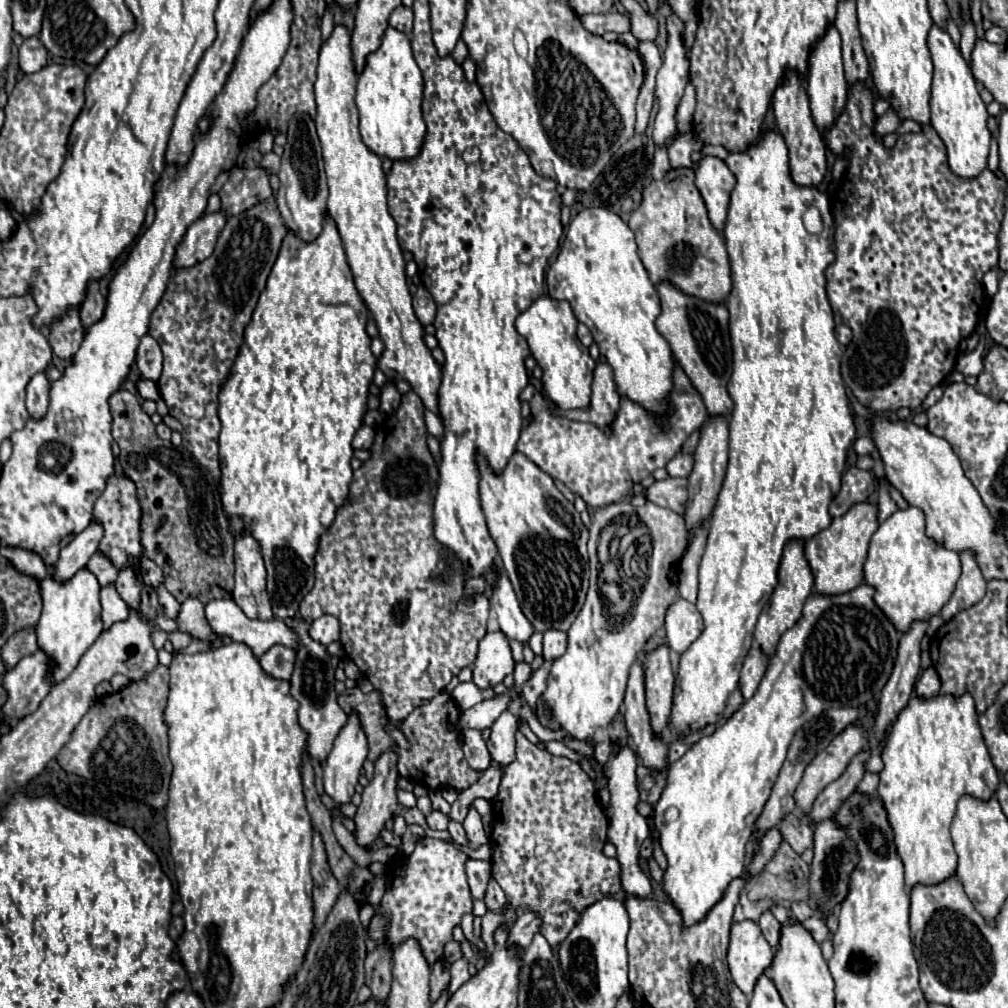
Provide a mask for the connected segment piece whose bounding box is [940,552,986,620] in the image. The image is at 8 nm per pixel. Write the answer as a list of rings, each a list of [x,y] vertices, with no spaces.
[[[962,552],[960,560],[962,560],[962,574],[958,578],[958,584],[956,584],[950,600],[940,610],[940,616],[944,620],[950,620],[960,610],[970,608],[986,594],[986,580],[974,560],[974,552]]]

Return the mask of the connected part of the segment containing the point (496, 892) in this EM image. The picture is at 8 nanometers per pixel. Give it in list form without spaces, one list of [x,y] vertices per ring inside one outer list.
[[[490,878],[490,882],[488,882],[486,894],[484,894],[484,904],[488,910],[494,910],[494,912],[500,912],[506,904],[506,896],[494,878]]]

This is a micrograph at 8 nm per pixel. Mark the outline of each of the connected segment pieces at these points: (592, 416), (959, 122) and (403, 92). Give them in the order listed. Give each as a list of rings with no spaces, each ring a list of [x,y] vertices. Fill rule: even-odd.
[[[600,356],[596,362],[596,368],[594,368],[594,376],[592,376],[590,406],[584,410],[567,411],[554,407],[553,414],[564,416],[570,420],[592,422],[600,428],[608,428],[608,424],[614,420],[618,404],[620,404],[620,396],[616,392],[612,368],[606,364],[606,358]]]
[[[932,24],[928,32],[928,50],[934,62],[934,80],[930,92],[930,124],[946,144],[948,164],[952,172],[962,178],[974,178],[988,164],[990,132],[986,128],[986,104],[982,102],[976,90],[976,80],[970,72],[968,62],[962,58],[958,46],[952,42],[950,34],[944,28]]]
[[[388,28],[382,36],[382,44],[376,52],[368,54],[364,70],[358,76],[358,86],[356,86],[356,106],[360,112],[360,134],[364,144],[376,152],[378,156],[388,156],[390,160],[404,160],[412,158],[420,152],[424,134],[426,134],[426,124],[422,118],[422,72],[412,56],[410,40],[404,32],[398,32],[396,28]]]

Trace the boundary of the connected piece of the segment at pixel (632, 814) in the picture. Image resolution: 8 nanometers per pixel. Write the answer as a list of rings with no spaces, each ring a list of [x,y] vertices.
[[[622,746],[618,752],[612,754],[612,758],[602,768],[602,774],[608,778],[606,786],[610,792],[610,802],[604,808],[604,812],[606,812],[606,818],[610,820],[608,840],[616,846],[616,858],[622,866],[622,890],[630,896],[644,898],[644,896],[650,896],[652,888],[650,888],[650,880],[644,876],[644,872],[638,866],[638,858],[640,858],[638,852],[640,852],[644,838],[648,836],[648,822],[636,810],[640,792],[636,786],[636,758],[632,754],[634,754],[634,750],[630,746]]]

